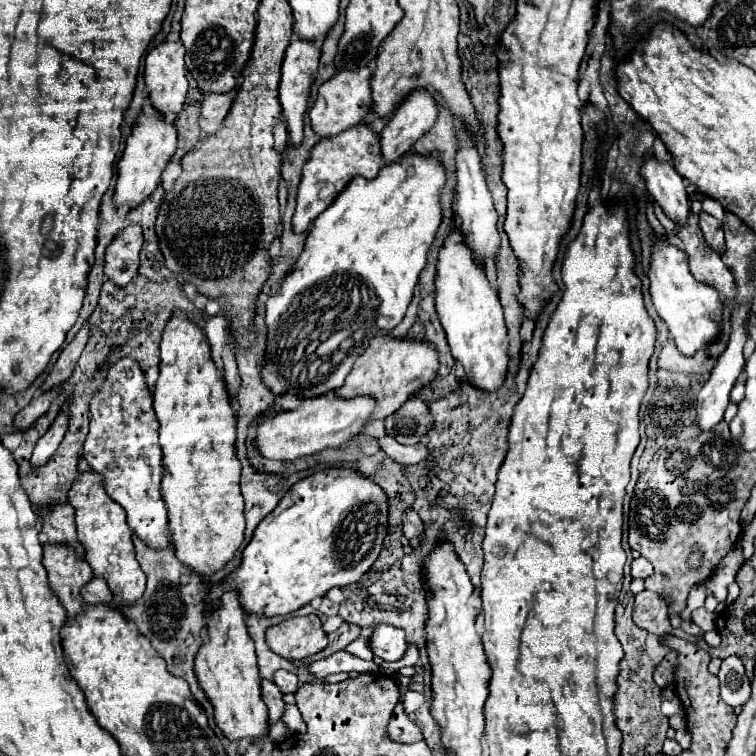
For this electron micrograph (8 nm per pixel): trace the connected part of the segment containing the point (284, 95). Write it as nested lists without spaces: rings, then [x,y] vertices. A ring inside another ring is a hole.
[[[292,38],[292,42],[286,48],[284,64],[282,64],[282,80],[280,80],[280,104],[288,126],[288,138],[296,140],[300,144],[302,140],[302,124],[304,124],[304,112],[306,102],[310,96],[310,86],[318,74],[318,62],[320,62],[320,48],[314,42],[304,42],[300,38]]]

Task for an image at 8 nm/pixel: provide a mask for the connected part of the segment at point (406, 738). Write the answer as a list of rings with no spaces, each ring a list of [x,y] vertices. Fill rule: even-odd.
[[[396,704],[394,712],[392,712],[392,718],[390,718],[390,722],[388,722],[386,734],[388,734],[390,740],[402,742],[402,744],[410,744],[410,742],[422,740],[420,728],[416,726],[416,722],[414,722],[410,716],[404,714],[402,704]]]

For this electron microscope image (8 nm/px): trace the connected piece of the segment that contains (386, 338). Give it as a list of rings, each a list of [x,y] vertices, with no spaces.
[[[380,334],[372,338],[366,352],[354,362],[352,372],[346,376],[344,384],[334,392],[338,398],[356,398],[372,396],[376,408],[370,416],[370,422],[384,420],[394,414],[420,386],[426,386],[438,370],[438,354],[432,344],[426,340],[396,340],[390,334]]]

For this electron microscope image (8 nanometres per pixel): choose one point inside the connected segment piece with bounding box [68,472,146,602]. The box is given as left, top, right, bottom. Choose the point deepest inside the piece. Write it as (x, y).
(102, 530)

